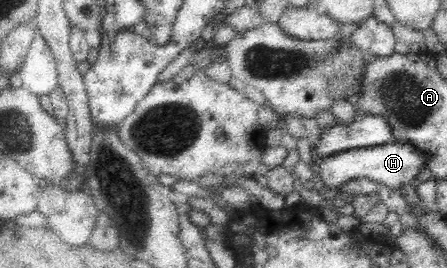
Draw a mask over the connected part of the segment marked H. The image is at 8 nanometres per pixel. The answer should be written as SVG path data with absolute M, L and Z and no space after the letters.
M390 141L379 146L351 149L322 159L319 174L324 186L340 188L354 179L369 179L392 190L400 190L413 183L416 175L424 169L427 155L409 143Z

